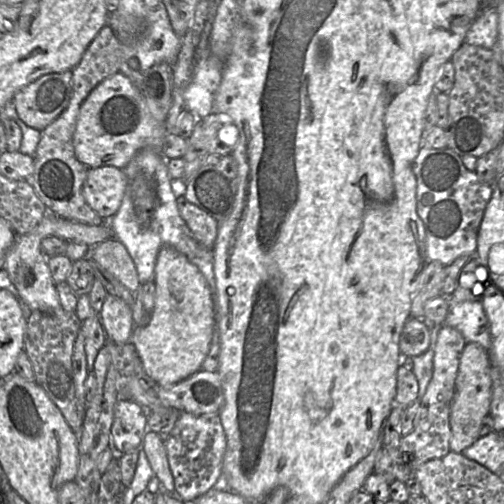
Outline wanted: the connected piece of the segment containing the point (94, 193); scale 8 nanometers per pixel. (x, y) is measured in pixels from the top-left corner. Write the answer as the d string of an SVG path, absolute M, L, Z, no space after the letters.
M98 167L87 171L82 194L89 207L109 222L121 205L125 187L126 177L121 169Z

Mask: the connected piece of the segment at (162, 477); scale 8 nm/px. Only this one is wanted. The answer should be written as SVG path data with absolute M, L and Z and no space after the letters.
M146 431L141 448L145 451L155 476L161 482L162 490L176 495L164 440L156 433Z

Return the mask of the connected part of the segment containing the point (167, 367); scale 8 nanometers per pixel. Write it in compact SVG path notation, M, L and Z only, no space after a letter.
M170 246L160 249L155 266L155 303L148 325L133 328L135 345L146 373L160 386L178 383L198 372L208 356L216 325L209 285L188 258Z

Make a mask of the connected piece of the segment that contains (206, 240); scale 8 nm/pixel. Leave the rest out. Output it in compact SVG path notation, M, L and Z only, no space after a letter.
M184 196L177 197L176 204L181 218L199 243L213 250L219 223L203 210L189 203Z

